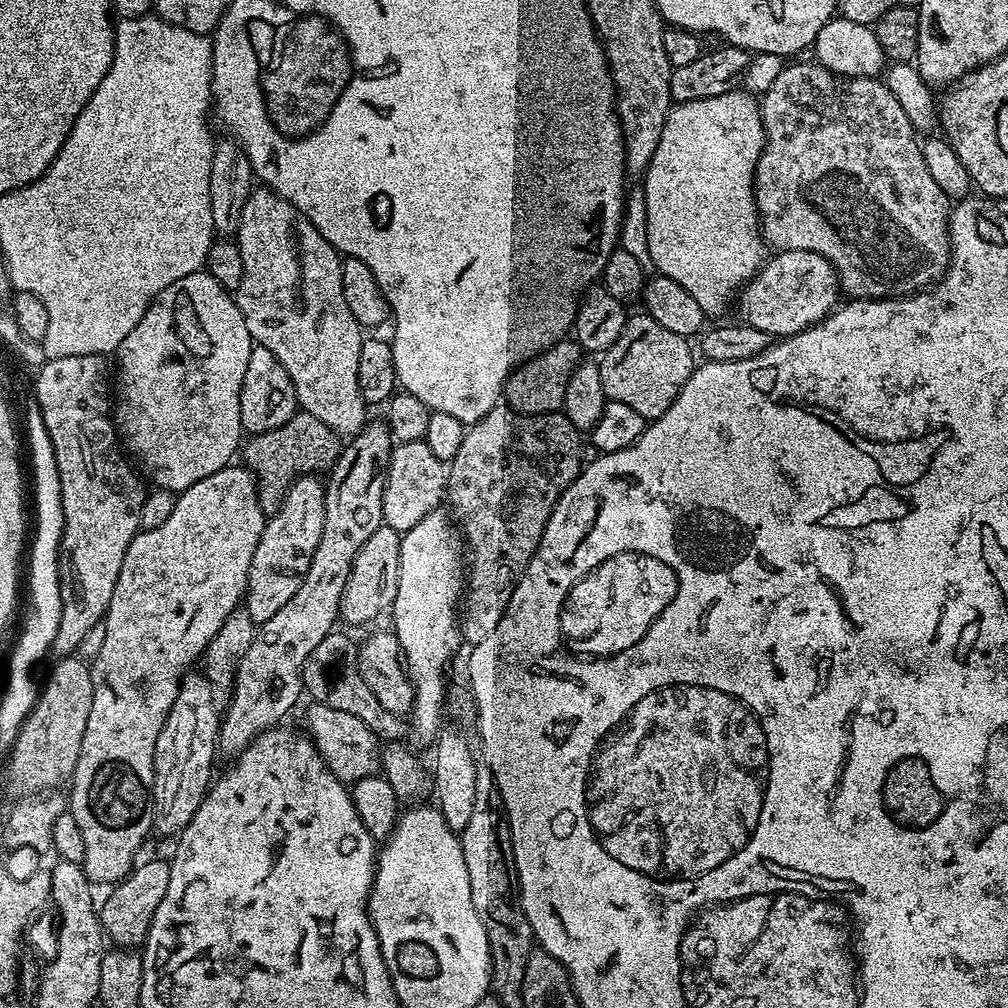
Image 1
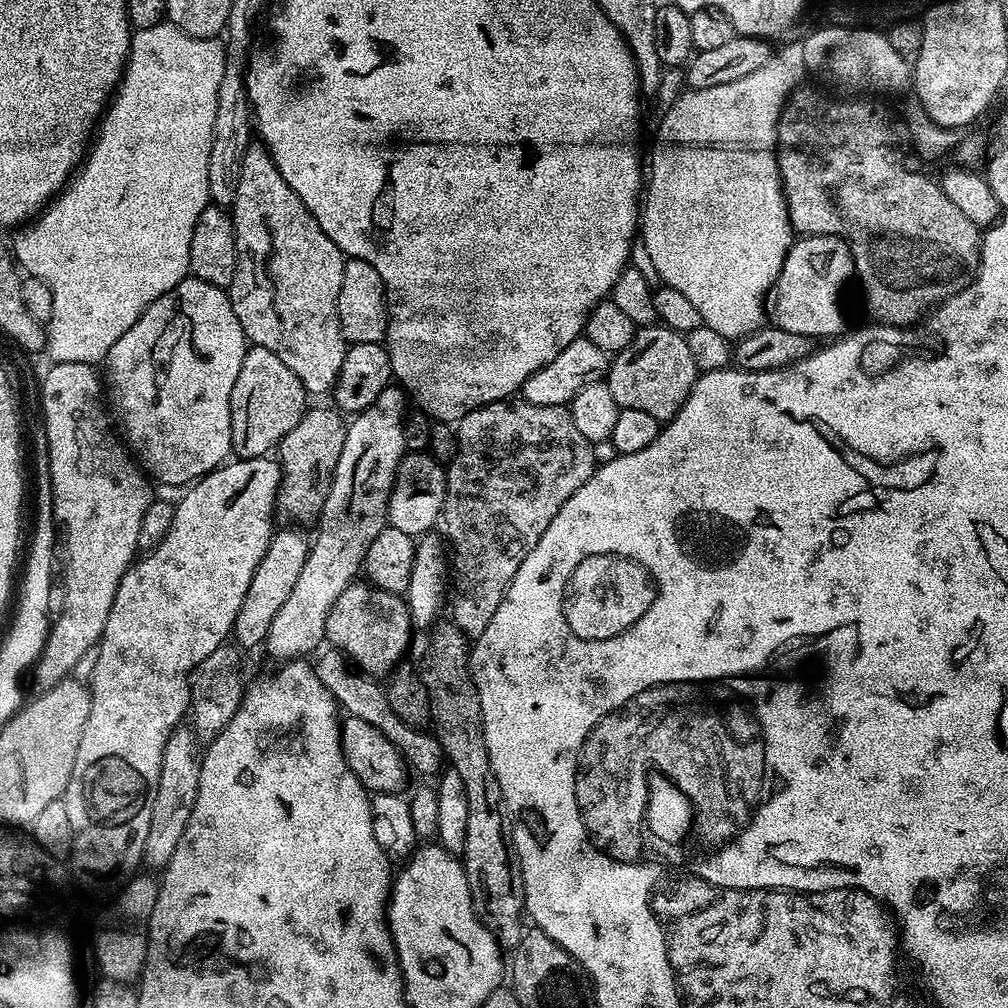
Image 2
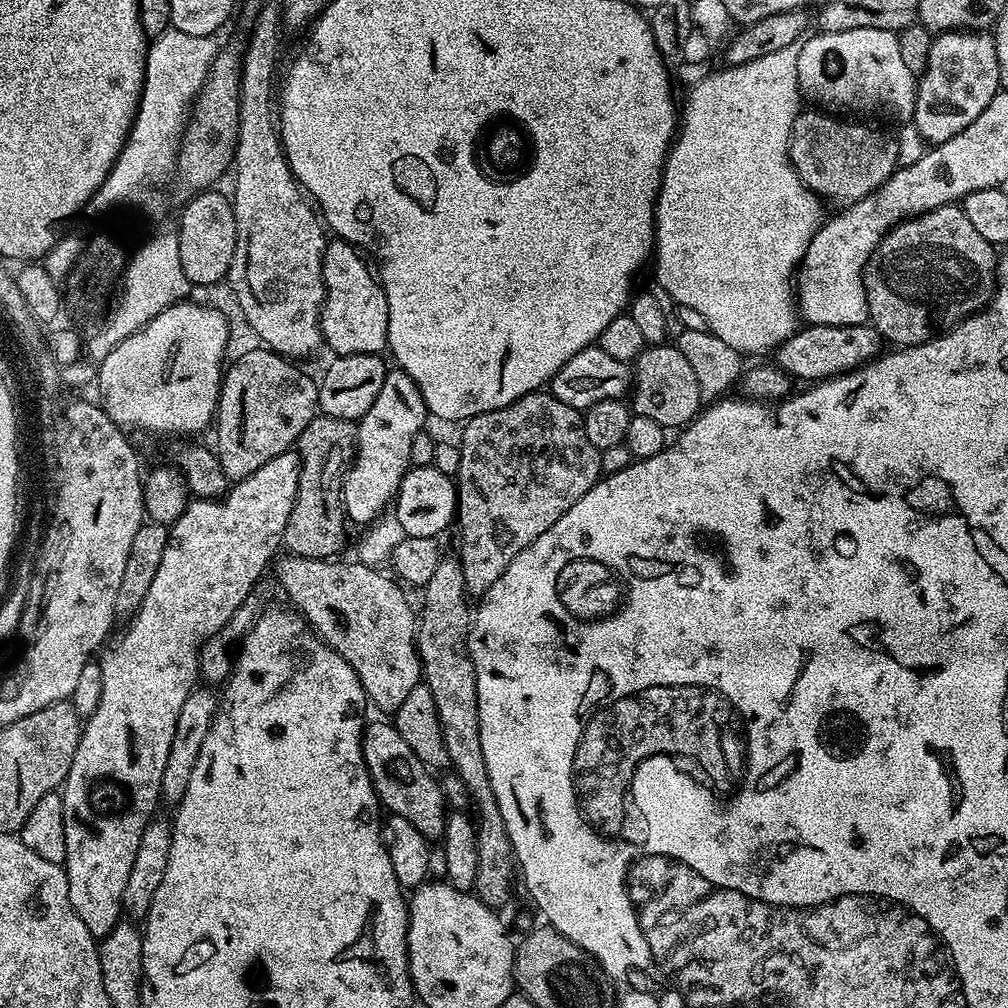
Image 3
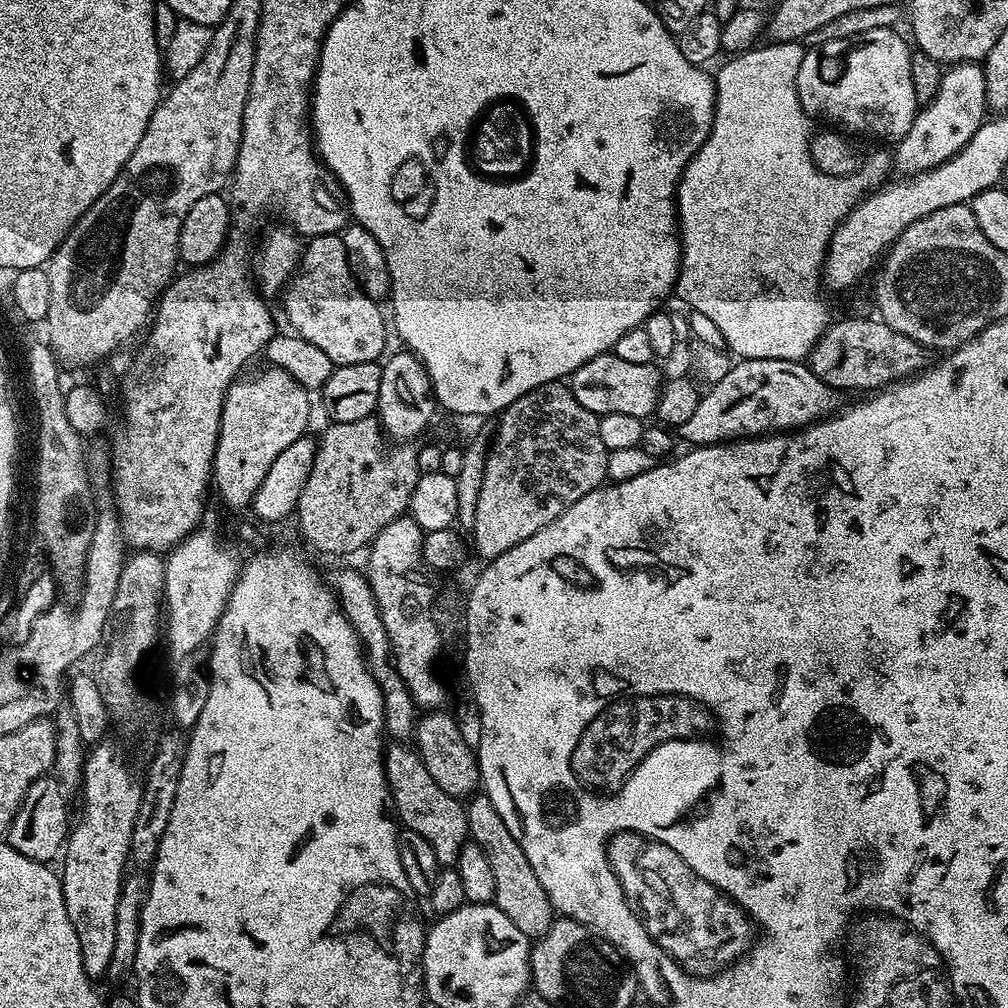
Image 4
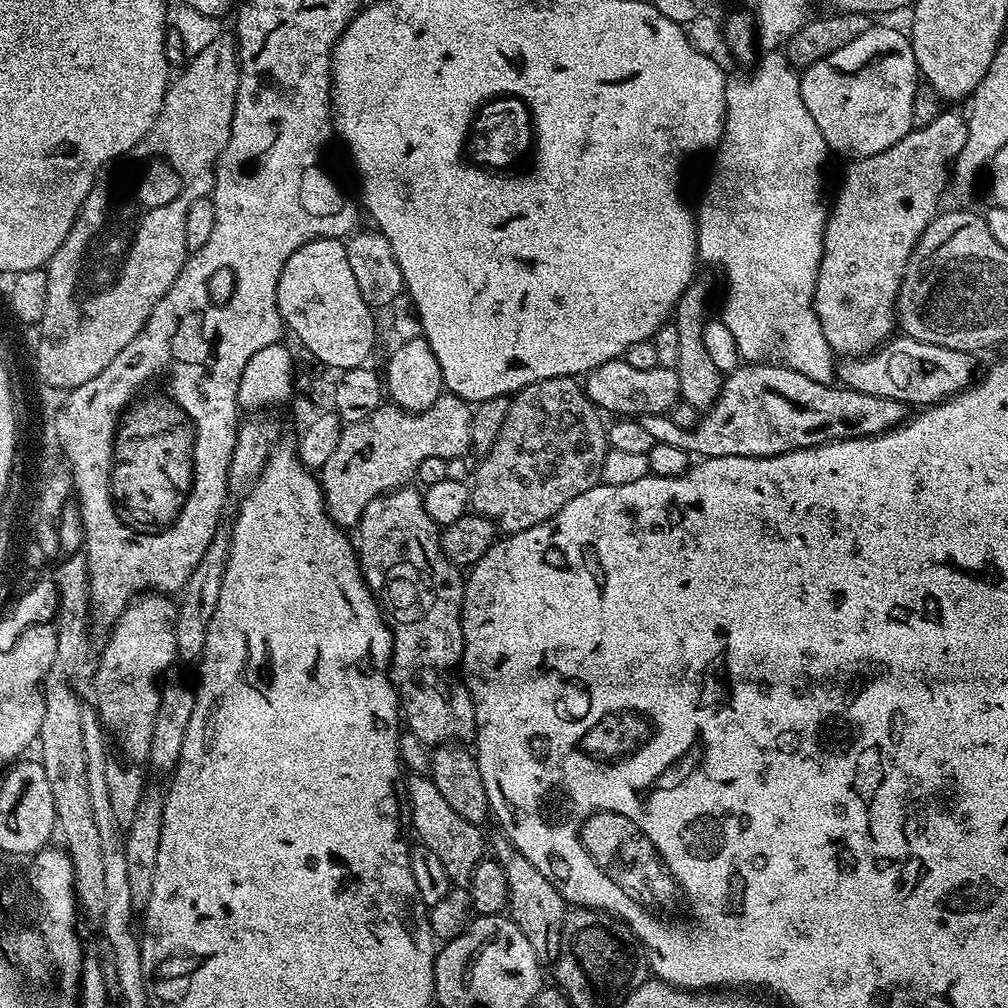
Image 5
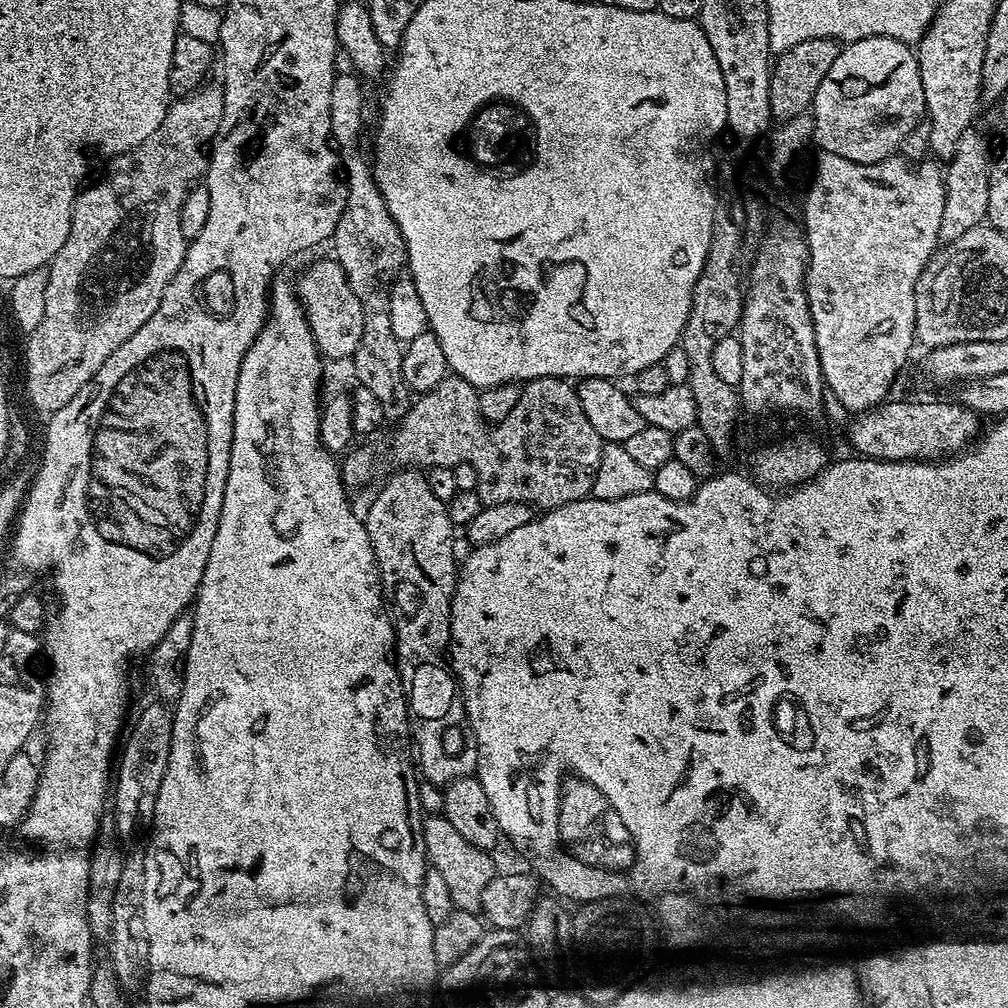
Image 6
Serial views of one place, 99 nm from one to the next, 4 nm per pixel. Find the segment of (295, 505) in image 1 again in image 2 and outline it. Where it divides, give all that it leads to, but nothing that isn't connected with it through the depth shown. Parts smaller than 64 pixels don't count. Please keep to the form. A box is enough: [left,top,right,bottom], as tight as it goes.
[232,526,310,650]

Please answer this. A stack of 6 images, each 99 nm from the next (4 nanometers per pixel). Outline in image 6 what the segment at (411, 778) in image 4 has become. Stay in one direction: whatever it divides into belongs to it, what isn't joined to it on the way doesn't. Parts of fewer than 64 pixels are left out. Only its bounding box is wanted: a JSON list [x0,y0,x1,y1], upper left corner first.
[422,814,498,913]

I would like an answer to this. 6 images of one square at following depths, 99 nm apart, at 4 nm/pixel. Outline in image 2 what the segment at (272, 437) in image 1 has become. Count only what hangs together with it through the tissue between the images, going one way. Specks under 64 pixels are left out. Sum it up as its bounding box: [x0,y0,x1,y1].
[274,406,348,526]

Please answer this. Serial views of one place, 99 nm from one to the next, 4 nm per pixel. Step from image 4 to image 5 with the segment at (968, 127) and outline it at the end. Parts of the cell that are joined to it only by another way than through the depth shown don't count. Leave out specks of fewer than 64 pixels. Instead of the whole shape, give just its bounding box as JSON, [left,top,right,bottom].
[813,110,968,358]

